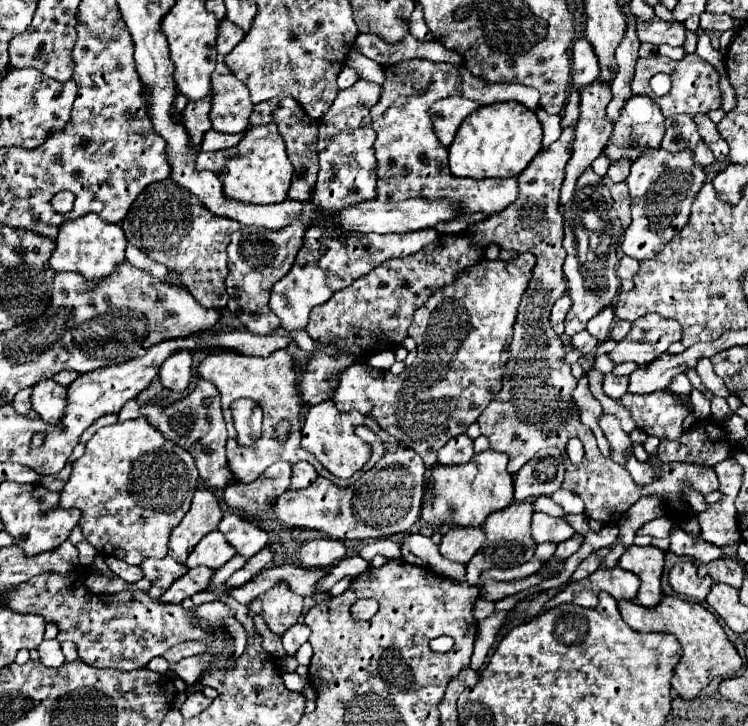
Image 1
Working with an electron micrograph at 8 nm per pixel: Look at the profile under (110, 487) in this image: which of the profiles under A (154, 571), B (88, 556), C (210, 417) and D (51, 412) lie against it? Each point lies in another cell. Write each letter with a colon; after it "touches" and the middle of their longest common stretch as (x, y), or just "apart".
A: touches (152, 557)
B: touches (91, 545)
C: touches (167, 439)
D: apart

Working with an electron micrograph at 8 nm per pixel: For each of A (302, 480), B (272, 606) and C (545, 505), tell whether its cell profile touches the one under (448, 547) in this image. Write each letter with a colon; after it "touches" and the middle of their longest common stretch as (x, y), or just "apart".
A: apart
B: apart
C: apart

